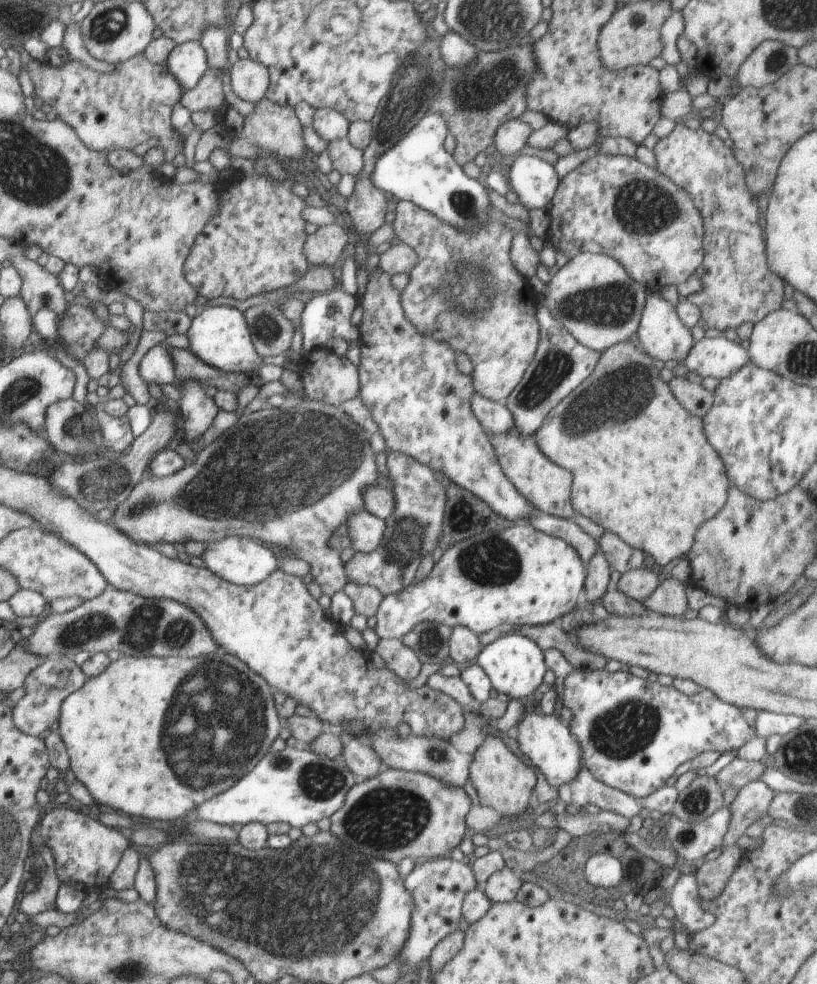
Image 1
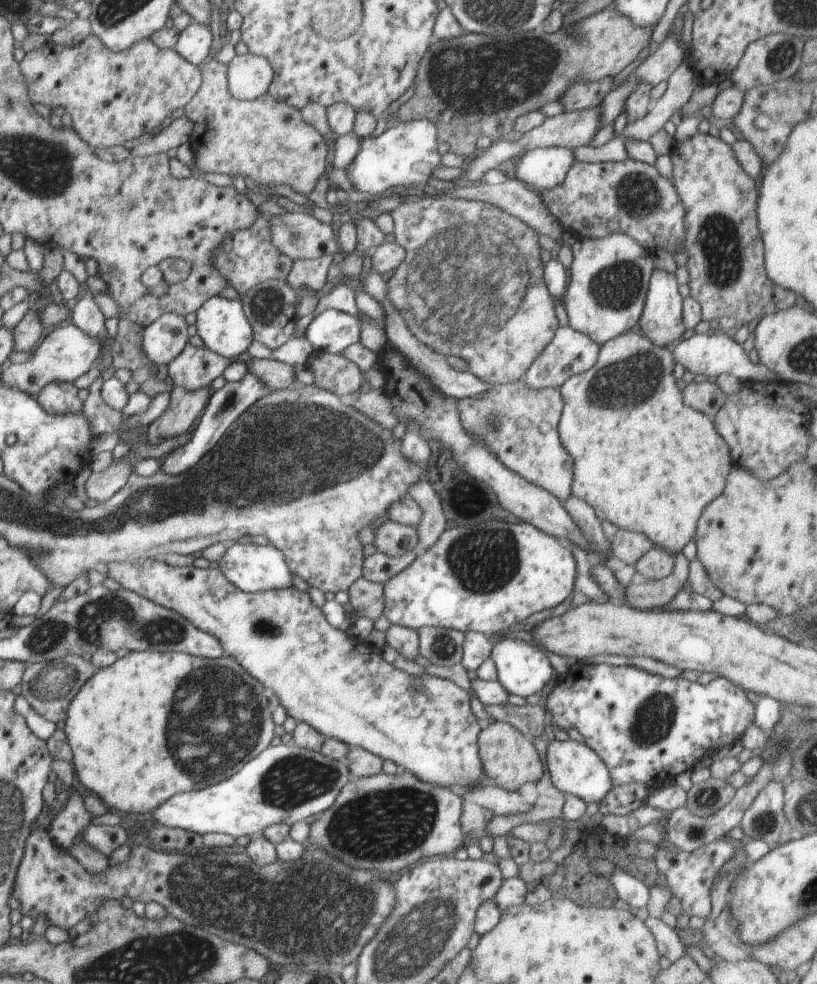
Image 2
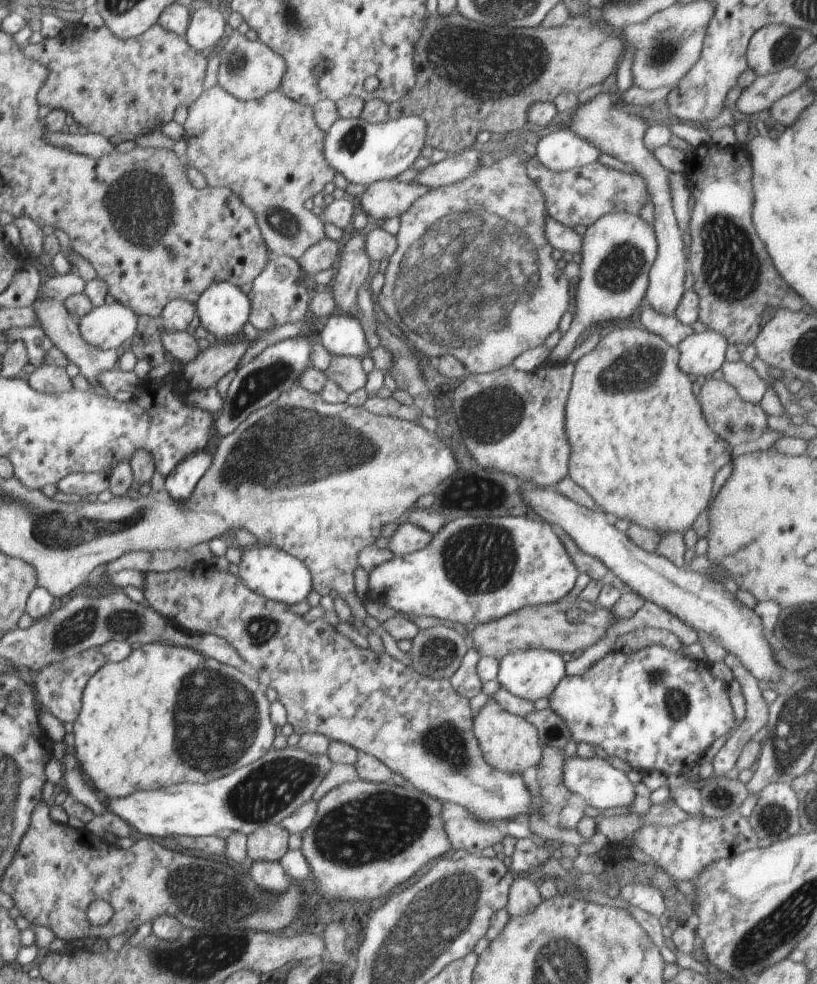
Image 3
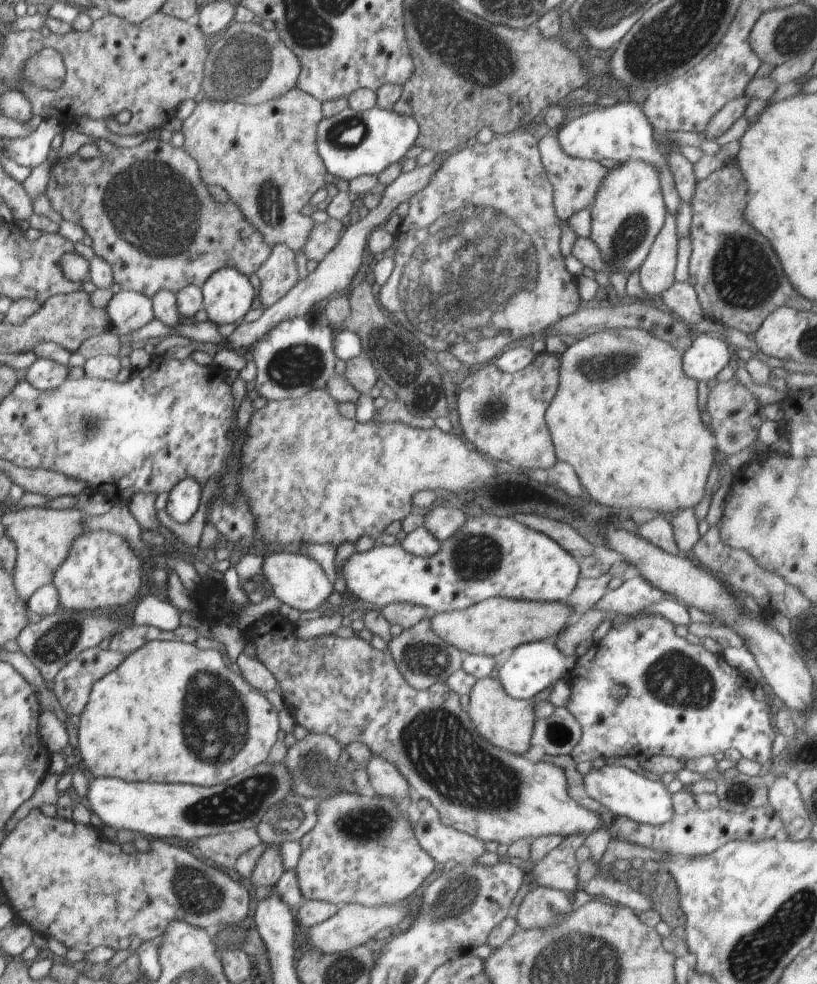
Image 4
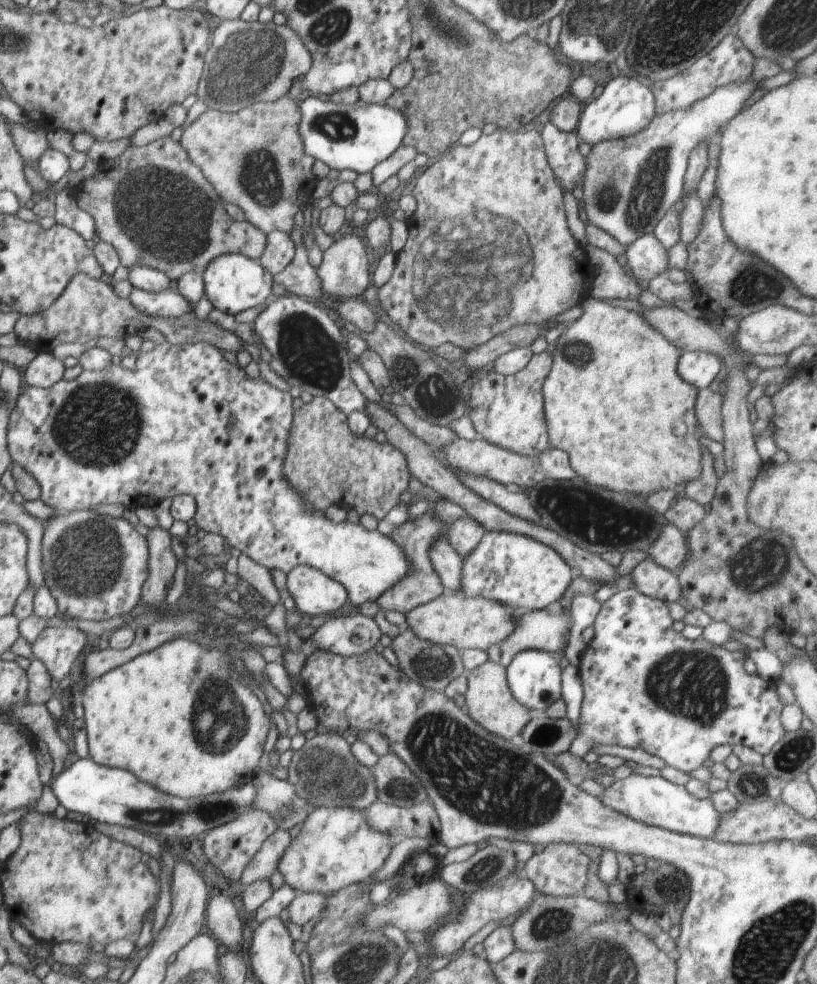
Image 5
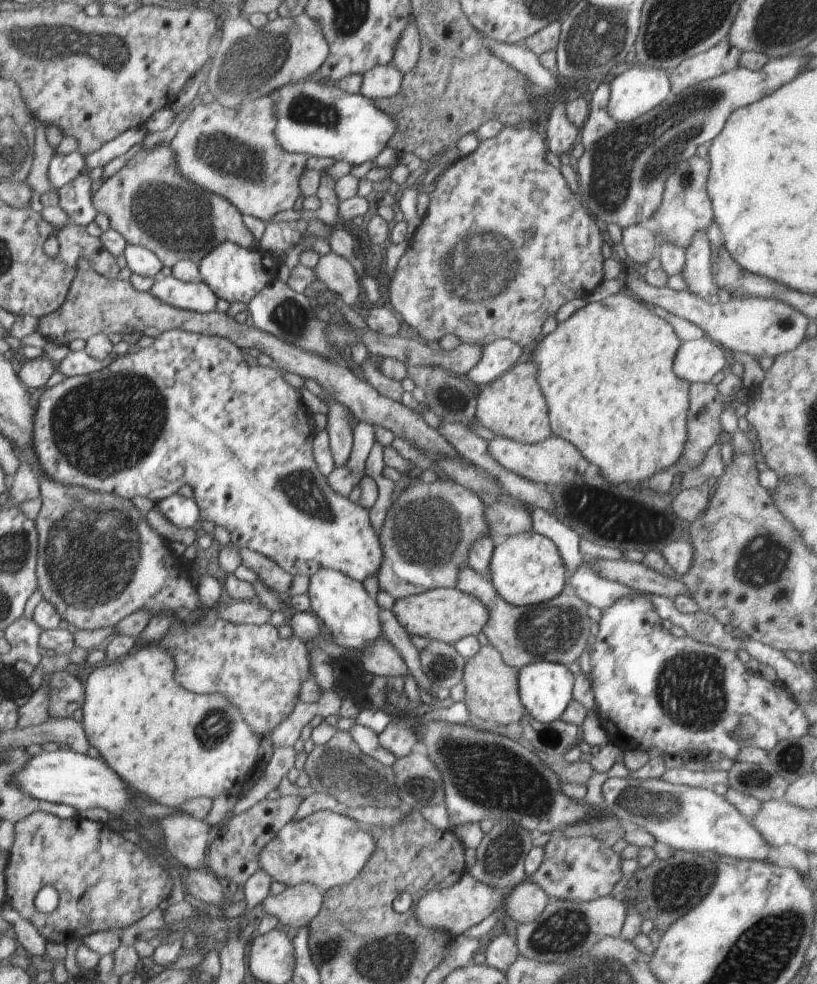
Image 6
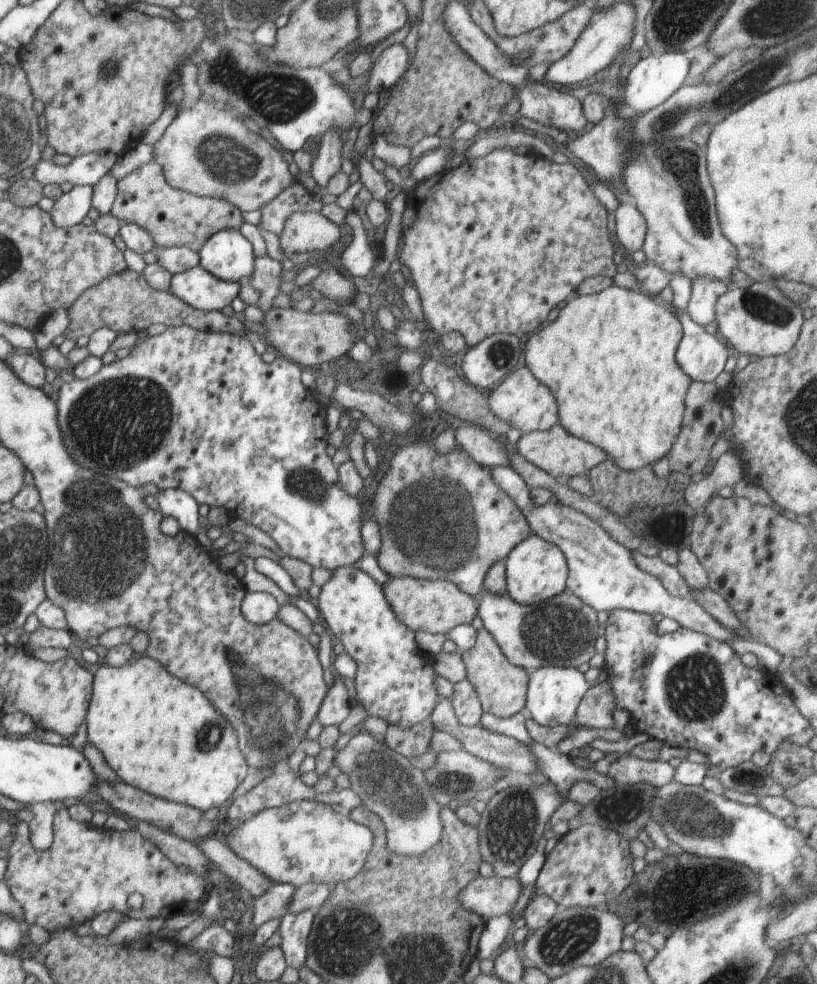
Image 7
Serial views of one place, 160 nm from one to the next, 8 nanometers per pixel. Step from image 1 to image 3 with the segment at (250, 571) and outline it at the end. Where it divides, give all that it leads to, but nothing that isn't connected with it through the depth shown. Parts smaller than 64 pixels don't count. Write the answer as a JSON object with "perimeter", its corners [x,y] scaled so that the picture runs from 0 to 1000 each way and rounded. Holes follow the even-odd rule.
{"perimeter":[[[312,553],[304,555],[304,559],[297,559],[290,585],[313,604],[350,613],[353,616],[370,612],[383,599],[376,575],[366,567],[333,554]]]}

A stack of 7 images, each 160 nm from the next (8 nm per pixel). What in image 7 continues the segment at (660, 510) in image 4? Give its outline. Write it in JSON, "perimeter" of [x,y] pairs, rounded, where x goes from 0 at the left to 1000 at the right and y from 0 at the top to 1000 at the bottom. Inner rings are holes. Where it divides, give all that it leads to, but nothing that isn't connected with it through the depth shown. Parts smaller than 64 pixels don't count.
{"perimeter":[[[749,290],[732,299],[703,303],[698,309],[693,309],[688,315],[684,315],[682,323],[668,333],[661,333],[661,335],[647,339],[641,345],[639,369],[651,377],[656,386],[660,386],[674,396],[676,402],[681,405],[683,412],[685,432],[700,443],[715,446],[738,457],[743,463],[749,463],[749,467],[756,476],[777,480],[782,476],[788,476],[788,474],[799,474],[802,470],[816,464],[829,447],[829,443],[837,435],[838,404],[847,386],[827,368],[826,358],[835,342],[836,331],[810,308],[803,307],[788,297],[782,298]]]}

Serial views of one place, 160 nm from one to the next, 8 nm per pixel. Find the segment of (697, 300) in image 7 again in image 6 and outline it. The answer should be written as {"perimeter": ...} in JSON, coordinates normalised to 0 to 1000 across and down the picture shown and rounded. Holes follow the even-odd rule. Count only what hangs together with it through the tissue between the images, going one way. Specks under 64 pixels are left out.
{"perimeter":[[[864,235],[849,237],[845,248],[838,252],[838,269],[834,279],[841,287],[842,295],[864,304],[875,304],[879,293],[867,278],[870,274],[869,245]]]}

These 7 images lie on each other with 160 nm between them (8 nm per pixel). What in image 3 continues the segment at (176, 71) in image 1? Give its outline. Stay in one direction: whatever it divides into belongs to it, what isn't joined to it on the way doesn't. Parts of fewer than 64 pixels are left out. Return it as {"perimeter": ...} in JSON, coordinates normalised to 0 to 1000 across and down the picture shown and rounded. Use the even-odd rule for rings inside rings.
{"perimeter":[[[257,4],[240,10],[239,15],[233,19],[225,39],[236,50],[253,54],[272,37],[279,34],[274,16],[268,12],[264,4]]]}

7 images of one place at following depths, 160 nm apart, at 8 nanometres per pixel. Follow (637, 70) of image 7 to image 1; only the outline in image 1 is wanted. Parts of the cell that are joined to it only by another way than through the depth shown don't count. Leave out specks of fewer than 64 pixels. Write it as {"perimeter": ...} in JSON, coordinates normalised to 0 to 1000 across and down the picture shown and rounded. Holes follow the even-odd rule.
{"perimeter":[[[636,158],[624,170],[622,187],[646,214],[672,212],[684,188],[677,167],[655,159]]]}

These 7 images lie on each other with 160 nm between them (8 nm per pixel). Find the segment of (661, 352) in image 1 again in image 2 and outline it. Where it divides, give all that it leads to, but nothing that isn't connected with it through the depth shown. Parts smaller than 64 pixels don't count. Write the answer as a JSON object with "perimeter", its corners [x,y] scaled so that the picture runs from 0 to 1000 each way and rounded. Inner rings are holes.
{"perimeter":[[[800,273],[794,285],[793,297],[789,303],[787,316],[782,323],[783,333],[796,348],[803,352],[823,356],[830,346],[838,341],[840,333],[835,325],[836,303],[830,297],[830,287],[826,279]]]}

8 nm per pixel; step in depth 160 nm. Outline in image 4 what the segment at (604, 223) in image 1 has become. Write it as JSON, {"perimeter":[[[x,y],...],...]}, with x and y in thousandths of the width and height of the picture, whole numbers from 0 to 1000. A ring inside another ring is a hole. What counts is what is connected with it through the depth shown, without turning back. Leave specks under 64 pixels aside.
{"perimeter":[[[659,137],[661,161],[671,183],[677,189],[677,206],[681,220],[693,225],[714,211],[722,211],[745,173],[729,164],[716,164],[695,159],[683,146],[682,138]]]}

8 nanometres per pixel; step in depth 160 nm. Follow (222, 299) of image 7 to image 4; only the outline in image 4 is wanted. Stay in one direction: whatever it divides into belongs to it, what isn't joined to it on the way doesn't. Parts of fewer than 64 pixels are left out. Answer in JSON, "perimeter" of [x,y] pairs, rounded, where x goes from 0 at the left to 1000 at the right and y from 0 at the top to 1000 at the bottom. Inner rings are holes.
{"perimeter":[[[149,294],[129,311],[133,336],[152,341],[171,335],[190,323],[186,312],[186,306],[180,301]]]}

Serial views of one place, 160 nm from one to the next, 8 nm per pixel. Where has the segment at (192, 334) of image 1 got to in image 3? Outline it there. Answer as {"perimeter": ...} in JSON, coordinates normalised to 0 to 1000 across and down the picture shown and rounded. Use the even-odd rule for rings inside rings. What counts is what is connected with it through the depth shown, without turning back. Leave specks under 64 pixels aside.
{"perimeter":[[[282,288],[258,289],[242,304],[245,329],[267,346],[293,339],[305,326],[307,309],[301,298]]]}

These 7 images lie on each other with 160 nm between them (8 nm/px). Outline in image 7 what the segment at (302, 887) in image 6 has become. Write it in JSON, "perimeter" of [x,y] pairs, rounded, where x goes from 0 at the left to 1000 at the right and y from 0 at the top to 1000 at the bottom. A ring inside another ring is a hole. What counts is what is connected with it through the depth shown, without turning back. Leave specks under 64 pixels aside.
{"perimeter":[[[257,850],[242,856],[242,860],[284,897],[304,905],[311,915],[332,901],[333,896],[328,891],[284,866],[274,856]],[[372,897],[361,901],[359,910],[351,919],[353,929],[367,930],[372,926],[382,926],[384,929],[393,924],[408,900],[392,897]]]}

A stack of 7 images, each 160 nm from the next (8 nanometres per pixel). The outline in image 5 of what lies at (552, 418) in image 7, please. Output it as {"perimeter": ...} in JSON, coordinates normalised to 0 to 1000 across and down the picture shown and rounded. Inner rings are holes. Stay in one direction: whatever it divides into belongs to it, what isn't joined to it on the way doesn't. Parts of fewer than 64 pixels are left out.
{"perimeter":[[[673,354],[660,360],[652,360],[646,370],[632,380],[613,381],[599,374],[591,382],[578,388],[573,409],[574,423],[585,443],[600,451],[643,464],[659,464],[661,460],[673,455],[665,410],[665,390],[673,380],[676,371],[677,359]]]}

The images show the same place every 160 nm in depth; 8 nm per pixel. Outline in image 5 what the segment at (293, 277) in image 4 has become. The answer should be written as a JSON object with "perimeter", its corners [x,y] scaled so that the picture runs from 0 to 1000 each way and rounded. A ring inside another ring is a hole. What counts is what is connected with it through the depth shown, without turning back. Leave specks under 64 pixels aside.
{"perimeter":[[[333,235],[327,239],[327,247],[318,268],[333,279],[343,278],[357,266],[364,248],[348,235]]]}

